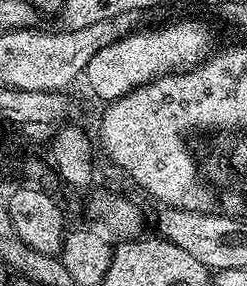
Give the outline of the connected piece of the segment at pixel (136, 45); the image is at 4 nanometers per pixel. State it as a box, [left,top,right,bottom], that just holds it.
[83,17,214,103]

